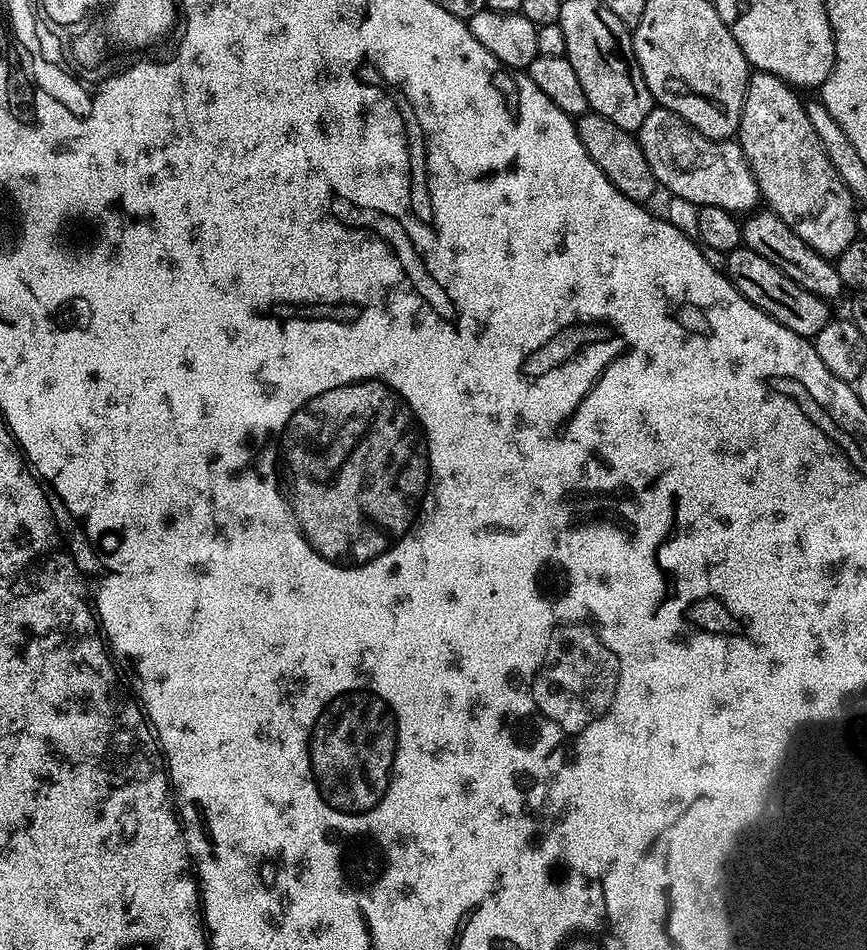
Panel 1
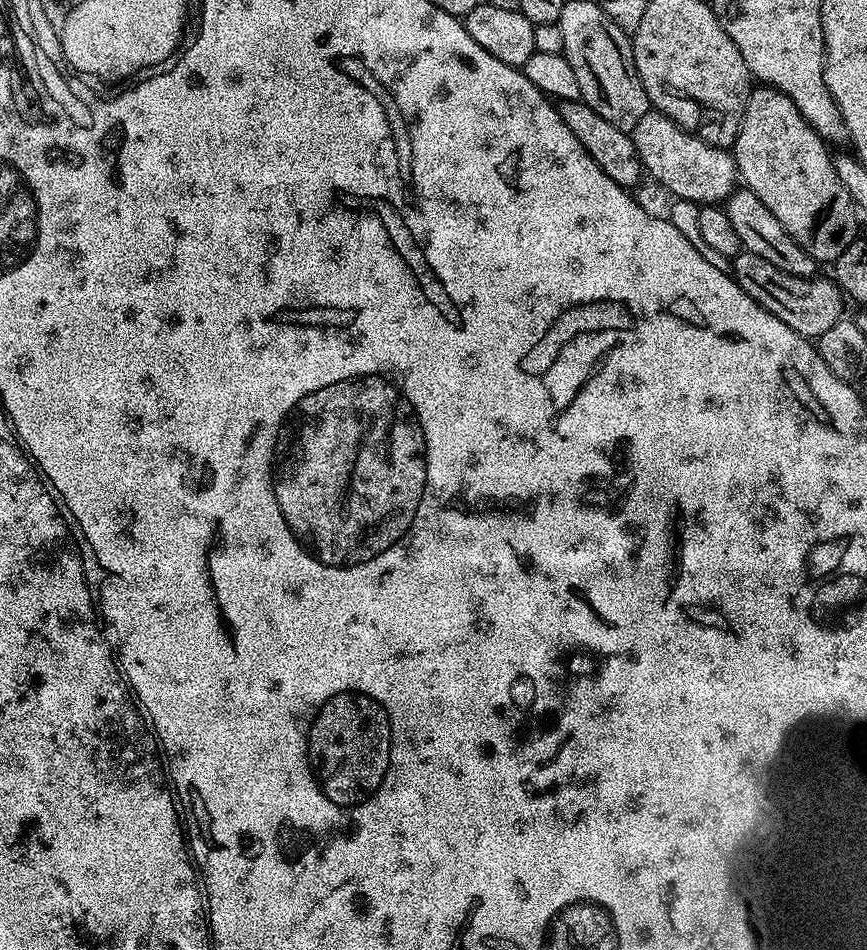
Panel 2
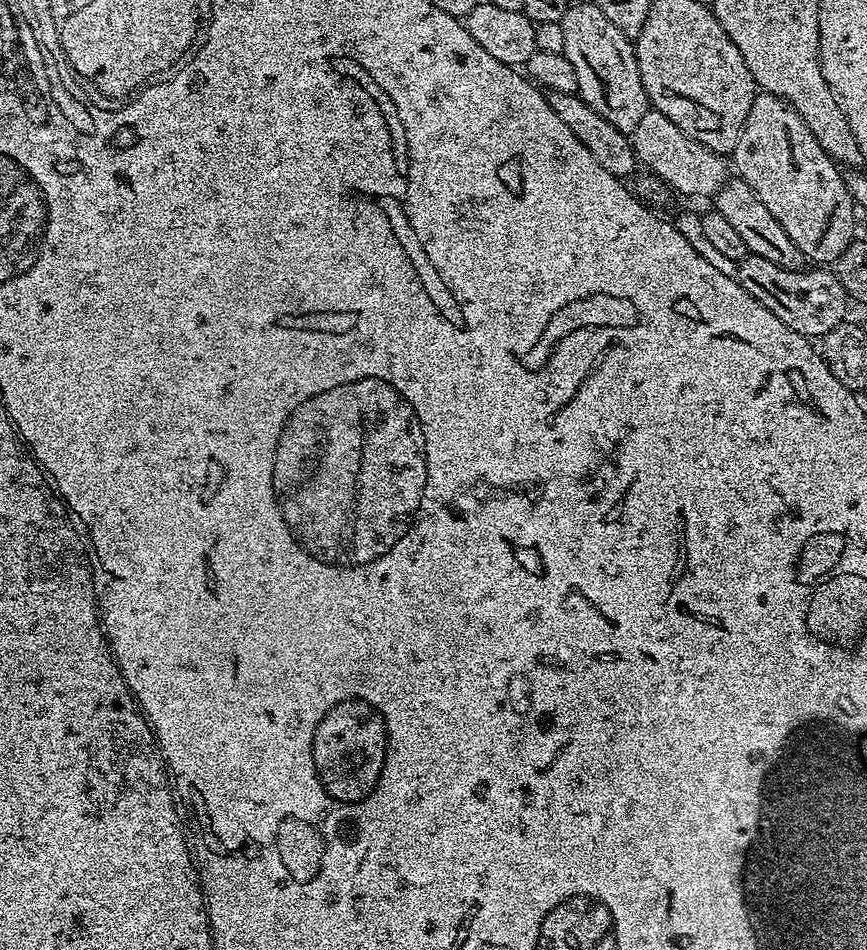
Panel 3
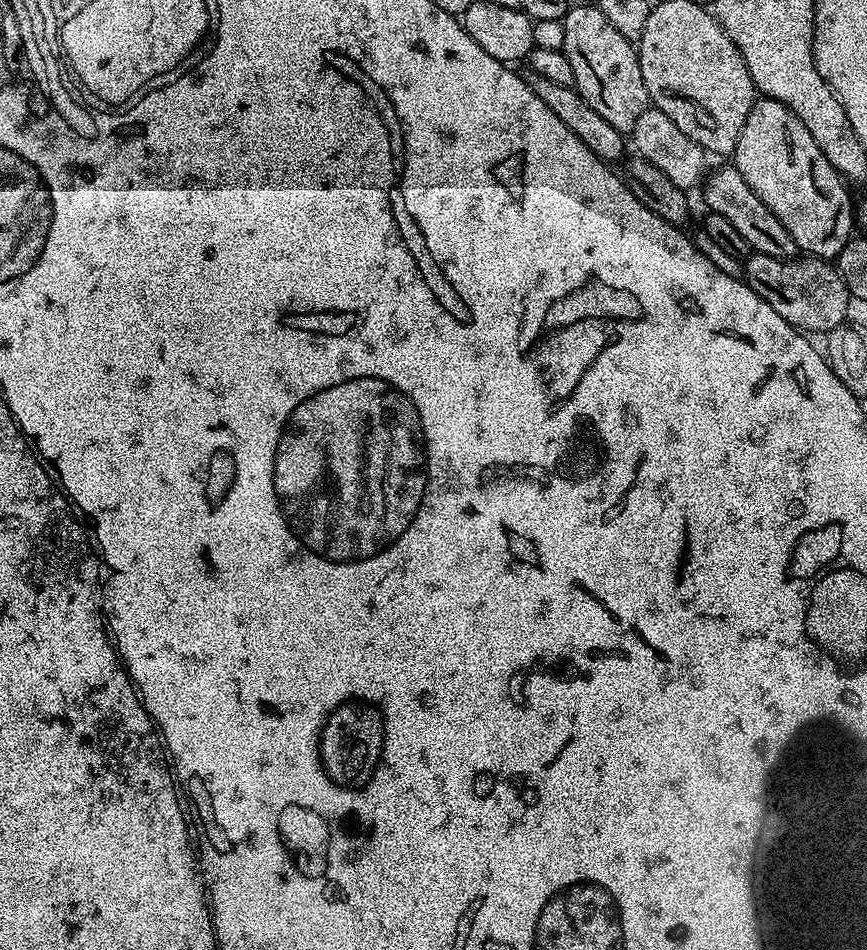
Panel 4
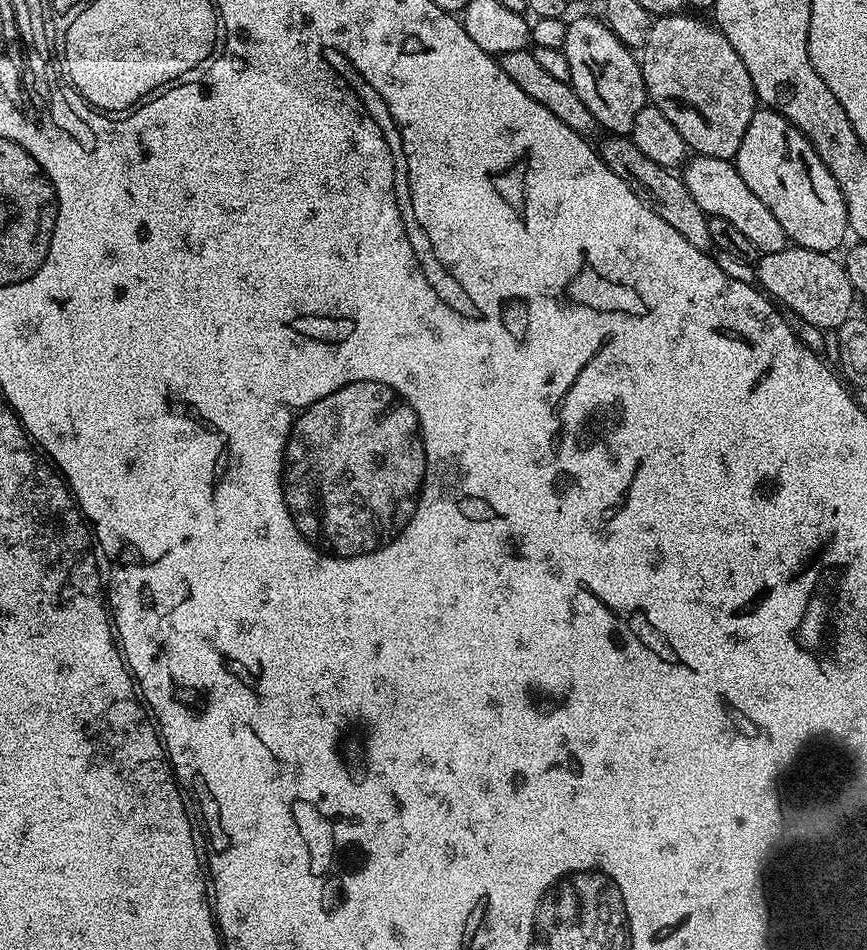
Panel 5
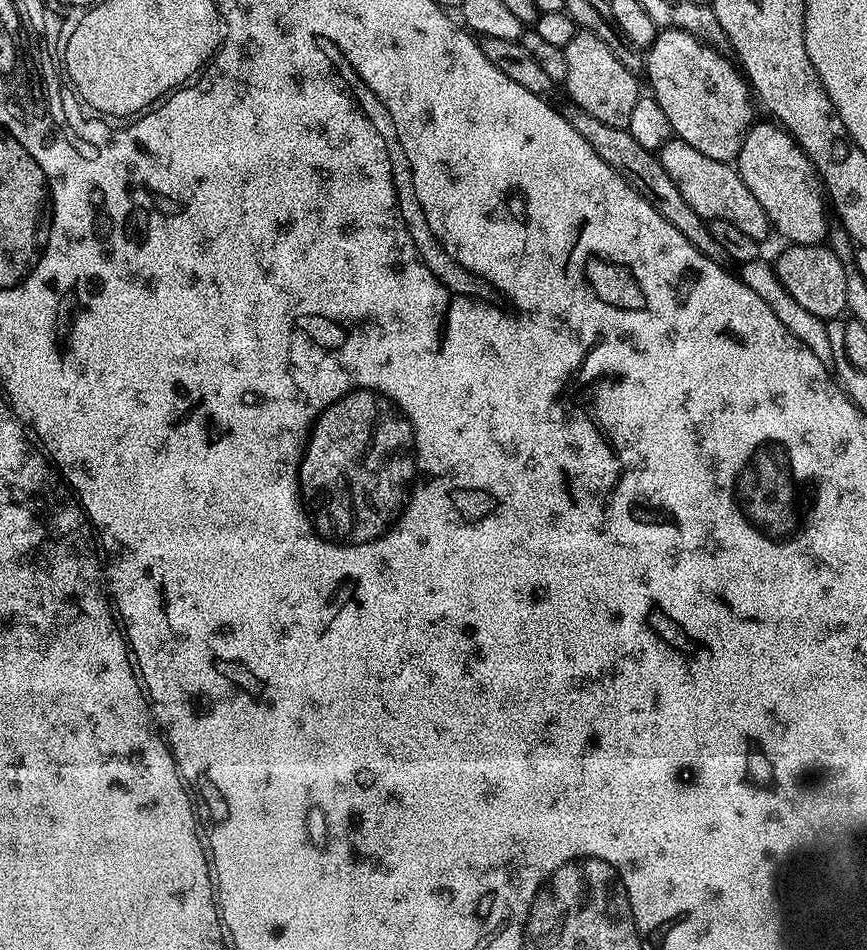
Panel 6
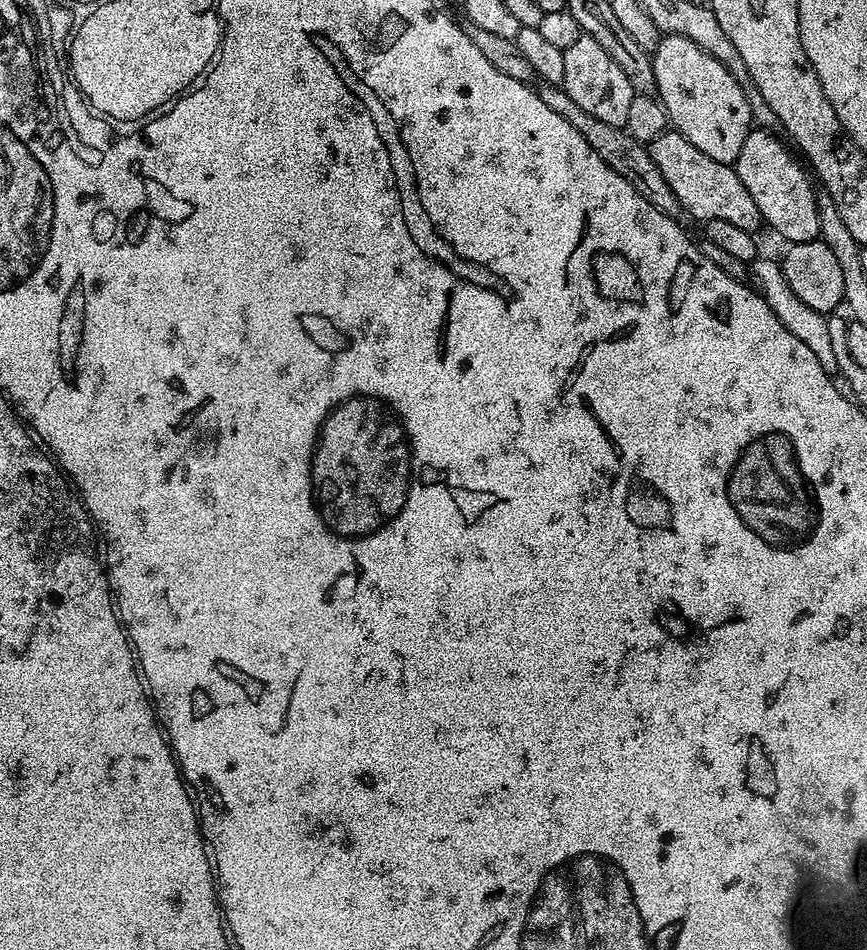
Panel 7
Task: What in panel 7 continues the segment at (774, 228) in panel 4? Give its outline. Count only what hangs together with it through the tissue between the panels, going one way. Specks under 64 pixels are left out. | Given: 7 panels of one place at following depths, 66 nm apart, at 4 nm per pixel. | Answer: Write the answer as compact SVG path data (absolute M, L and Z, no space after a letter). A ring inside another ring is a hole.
M666 130L652 141L650 151L654 166L662 170L662 178L666 178L666 184L674 190L674 196L685 213L689 212L699 222L725 220L741 230L759 233L759 228L762 228L760 211L758 206L754 206L754 198L750 198L750 190L742 186L742 178L738 178L733 165L714 162L714 158L702 154L698 146L693 146L675 130Z

